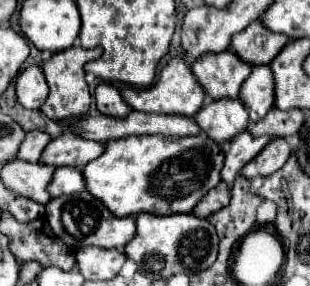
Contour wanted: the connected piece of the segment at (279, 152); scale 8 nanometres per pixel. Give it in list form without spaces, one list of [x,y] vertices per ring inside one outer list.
[[[273,138],[251,162],[245,164],[241,174],[245,178],[255,178],[255,176],[269,176],[277,172],[289,158],[291,146],[283,138]]]

